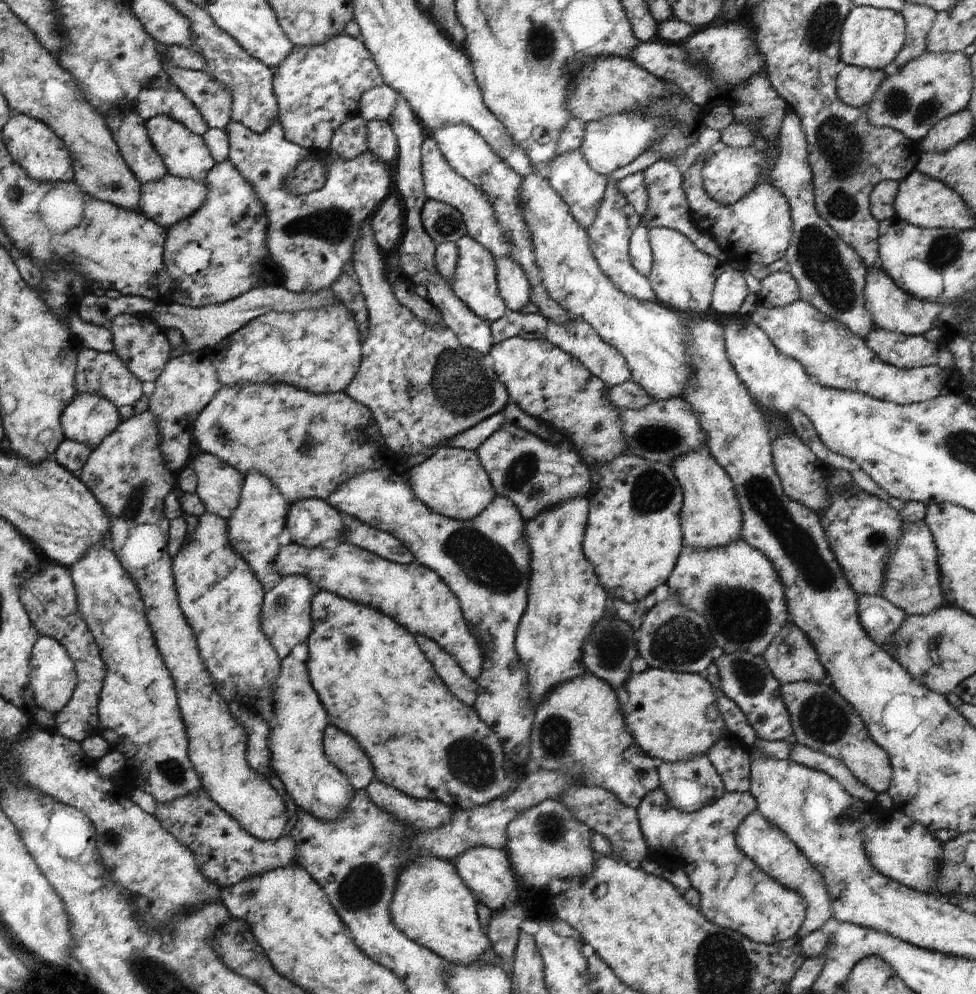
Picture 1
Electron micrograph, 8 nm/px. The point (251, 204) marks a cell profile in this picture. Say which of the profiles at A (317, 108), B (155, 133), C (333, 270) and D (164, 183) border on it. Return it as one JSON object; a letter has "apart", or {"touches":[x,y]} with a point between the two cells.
{"A":"apart","B":{"touches":[208,171]},"C":{"touches":[264,216]},"D":{"touches":[196,208]}}

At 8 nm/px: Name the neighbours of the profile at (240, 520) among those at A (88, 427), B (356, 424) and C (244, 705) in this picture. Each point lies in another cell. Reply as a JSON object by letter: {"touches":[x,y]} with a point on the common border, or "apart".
{"A":"apart","B":{"touches":[267,478]},"C":{"touches":[240,555]}}

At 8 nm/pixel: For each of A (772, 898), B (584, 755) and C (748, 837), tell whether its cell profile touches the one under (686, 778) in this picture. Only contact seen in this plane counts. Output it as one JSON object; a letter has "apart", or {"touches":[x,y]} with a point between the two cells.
{"A":{"touches":[690,811]},"B":{"touches":[657,779]},"C":"apart"}

